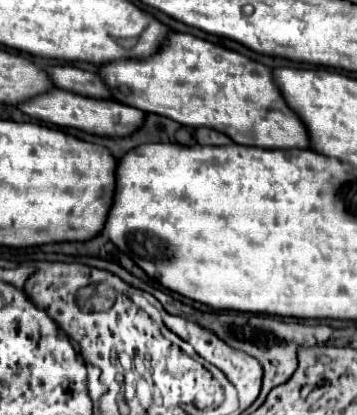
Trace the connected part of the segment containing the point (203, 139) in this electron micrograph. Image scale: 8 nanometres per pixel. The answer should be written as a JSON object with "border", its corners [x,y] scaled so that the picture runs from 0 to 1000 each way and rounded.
{"border":[[[557,306],[546,311],[546,335],[557,349],[641,349],[647,335],[602,311],[585,311],[585,306]]]}

